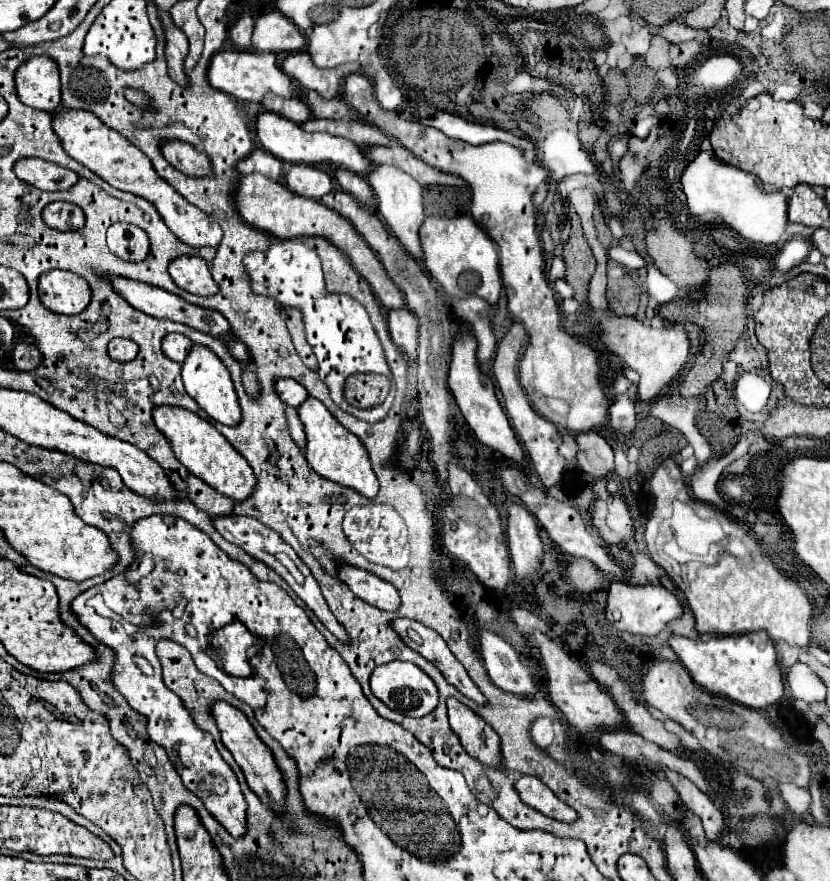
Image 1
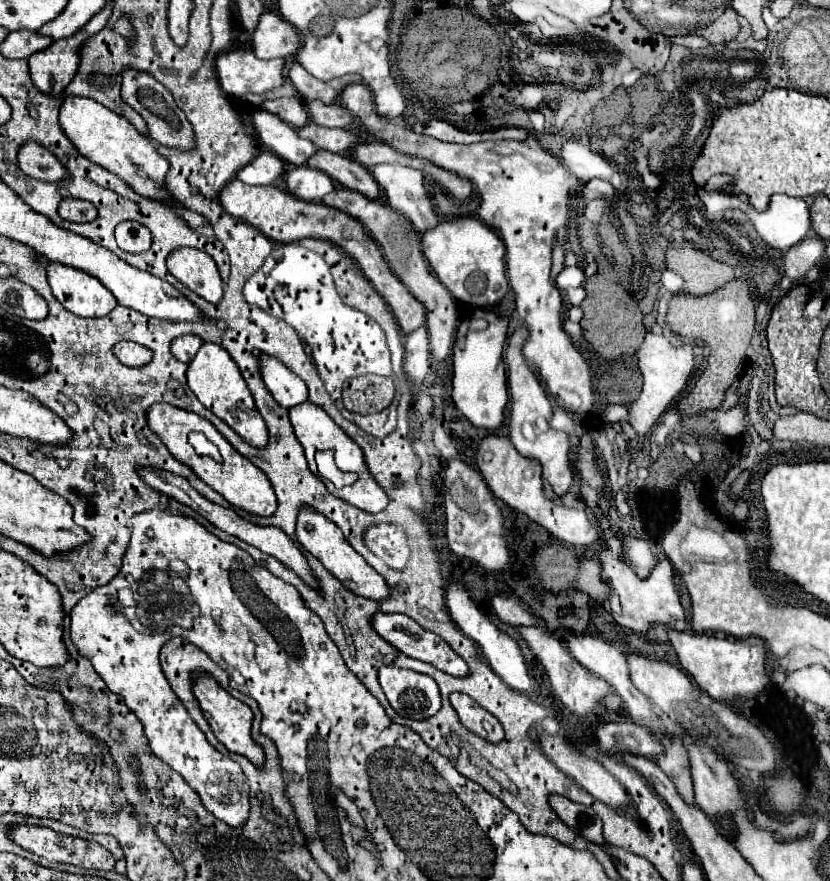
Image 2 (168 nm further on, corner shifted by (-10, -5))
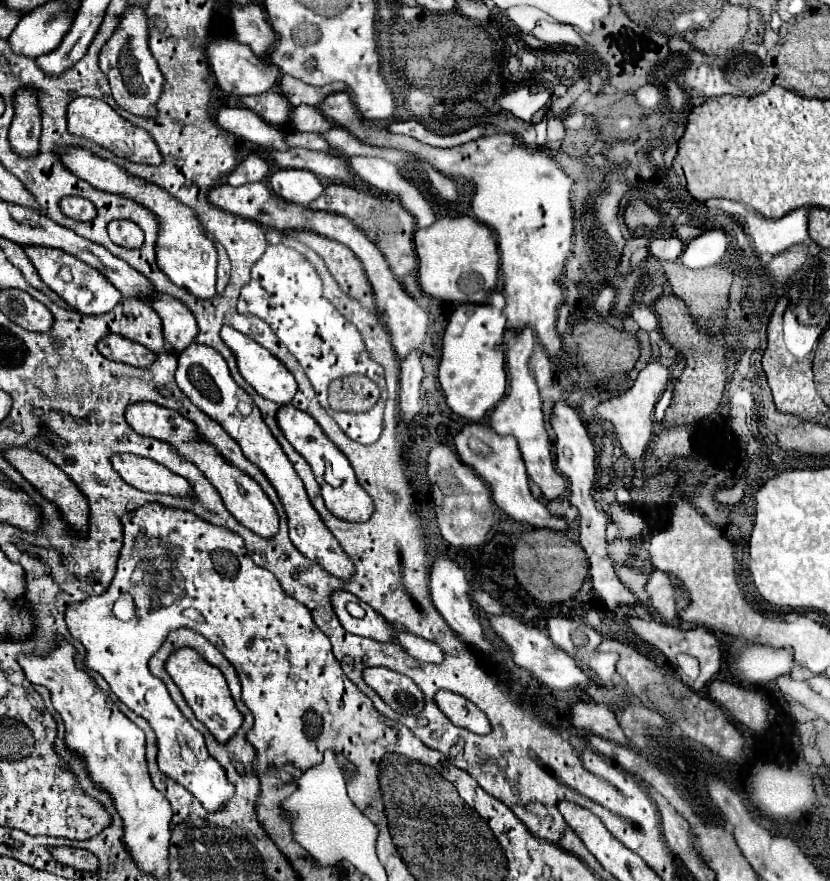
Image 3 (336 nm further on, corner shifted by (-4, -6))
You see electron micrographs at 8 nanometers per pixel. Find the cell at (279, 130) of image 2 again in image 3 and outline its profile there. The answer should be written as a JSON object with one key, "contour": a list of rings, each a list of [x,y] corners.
{"contour":[[[220,108],[216,114],[216,124],[234,136],[260,144],[264,148],[270,150],[288,148],[284,144],[284,136],[274,126],[260,120],[260,116],[256,116],[256,112],[248,108]]]}

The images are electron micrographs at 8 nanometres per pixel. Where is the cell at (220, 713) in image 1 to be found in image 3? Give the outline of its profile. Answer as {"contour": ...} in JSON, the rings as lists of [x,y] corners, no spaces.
{"contour":[[[178,648],[176,652],[170,654],[170,658],[166,660],[166,666],[164,668],[170,674],[170,678],[174,680],[174,684],[180,688],[180,692],[184,694],[184,698],[186,698],[188,706],[192,708],[194,716],[216,736],[216,740],[224,742],[232,734],[236,734],[236,730],[242,724],[242,714],[234,706],[230,688],[228,688],[224,676],[222,676],[222,672],[216,666],[208,664],[192,648]]]}

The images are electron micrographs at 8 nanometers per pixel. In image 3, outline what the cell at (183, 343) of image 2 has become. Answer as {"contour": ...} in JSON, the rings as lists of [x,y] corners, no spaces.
{"contour":[[[154,292],[148,298],[148,304],[158,312],[164,324],[164,340],[172,346],[172,350],[178,354],[182,352],[190,342],[194,342],[198,334],[196,320],[186,304],[182,304],[178,298],[162,292]]]}

